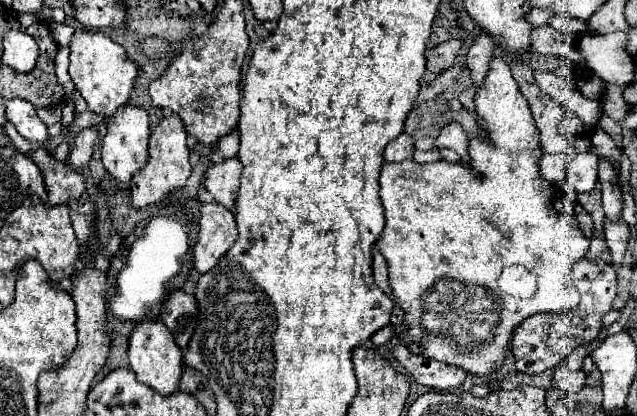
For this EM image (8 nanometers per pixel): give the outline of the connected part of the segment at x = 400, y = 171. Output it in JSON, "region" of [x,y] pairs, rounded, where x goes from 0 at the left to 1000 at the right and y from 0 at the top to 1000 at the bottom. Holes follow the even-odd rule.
{"region":[[[788,137],[772,142],[769,171],[760,190],[760,204],[747,219],[744,248],[752,305],[769,332],[768,341],[757,329],[738,337],[735,368],[738,397],[744,401],[703,387],[666,397],[653,387],[631,387],[600,401],[597,474],[606,512],[606,546],[590,594],[609,627],[609,685],[615,695],[619,728],[634,748],[637,796],[625,805],[628,820],[653,825],[662,858],[716,877],[735,901],[757,906],[788,882],[807,796],[823,767],[841,752],[889,752],[911,733],[914,675],[901,675],[901,632],[920,613],[926,579],[914,565],[904,522],[898,522],[895,488],[889,488],[882,454],[870,440],[860,440],[848,421],[845,387],[851,377],[851,358],[845,315],[838,305],[829,243],[816,224],[801,161]],[[697,666],[703,666],[703,675],[722,675],[725,685],[760,685],[769,704],[785,714],[785,791],[779,791],[779,810],[772,810],[766,829],[747,829],[747,839],[735,839],[735,868],[722,868],[722,858],[710,868],[710,849],[703,849],[703,839],[691,839],[678,810],[659,810],[666,704],[672,704],[684,675],[697,675]]]}

